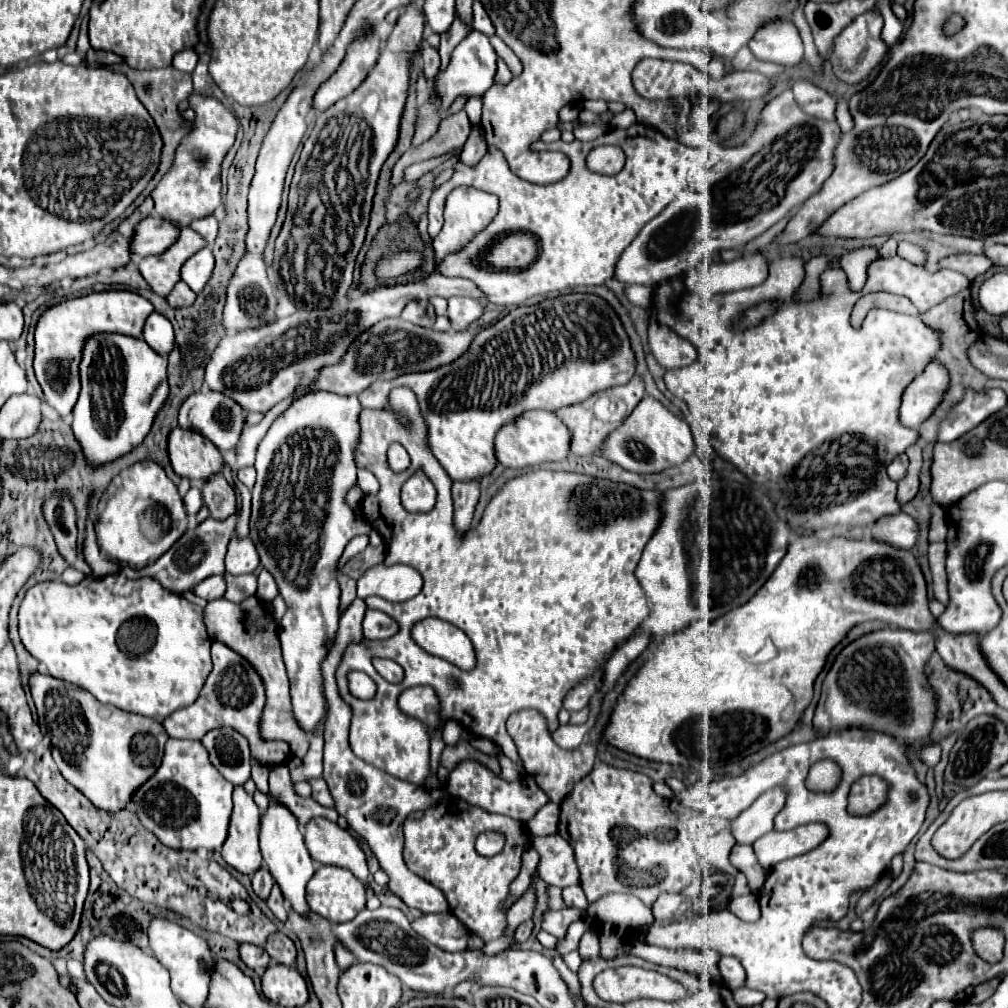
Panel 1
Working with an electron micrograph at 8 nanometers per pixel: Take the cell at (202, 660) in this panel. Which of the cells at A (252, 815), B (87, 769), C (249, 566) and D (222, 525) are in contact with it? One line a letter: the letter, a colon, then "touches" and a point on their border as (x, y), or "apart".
A: apart
B: touches (103, 702)
C: apart
D: touches (152, 578)

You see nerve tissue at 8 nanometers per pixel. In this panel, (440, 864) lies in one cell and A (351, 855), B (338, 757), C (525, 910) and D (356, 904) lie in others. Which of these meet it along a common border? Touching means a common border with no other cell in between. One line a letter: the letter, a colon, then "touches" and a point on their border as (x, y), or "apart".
A: apart
B: touches (415, 872)
C: touches (506, 923)
D: apart

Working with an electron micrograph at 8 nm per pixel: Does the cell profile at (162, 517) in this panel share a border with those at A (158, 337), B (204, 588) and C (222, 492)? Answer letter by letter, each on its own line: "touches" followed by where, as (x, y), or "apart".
A: apart
B: apart
C: apart

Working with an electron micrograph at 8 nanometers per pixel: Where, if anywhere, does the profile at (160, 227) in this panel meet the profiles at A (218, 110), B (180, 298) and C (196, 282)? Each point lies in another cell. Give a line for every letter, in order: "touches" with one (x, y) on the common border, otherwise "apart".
A: touches (166, 220)
B: apart
C: apart

